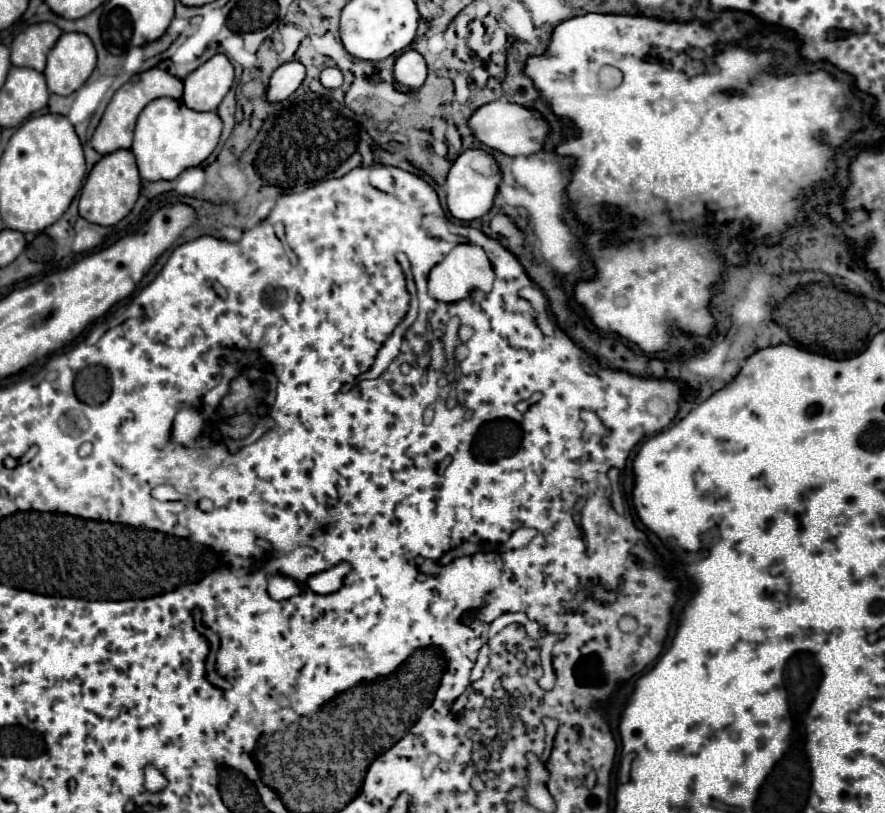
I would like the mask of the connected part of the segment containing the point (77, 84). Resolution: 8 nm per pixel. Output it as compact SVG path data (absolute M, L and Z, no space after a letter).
M61 34L57 46L49 52L45 80L53 94L69 96L79 90L95 70L97 54L93 42L85 34Z

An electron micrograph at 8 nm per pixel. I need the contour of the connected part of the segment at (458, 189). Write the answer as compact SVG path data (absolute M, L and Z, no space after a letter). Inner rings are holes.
M467 150L463 152L449 170L447 176L447 208L455 220L471 222L487 214L493 206L497 186L501 182L501 170L497 162L483 150Z

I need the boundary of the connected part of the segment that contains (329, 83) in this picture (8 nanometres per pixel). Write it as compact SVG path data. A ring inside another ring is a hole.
M325 68L321 72L321 84L327 88L327 90L333 90L333 88L339 88L343 84L343 74L341 70L337 68Z

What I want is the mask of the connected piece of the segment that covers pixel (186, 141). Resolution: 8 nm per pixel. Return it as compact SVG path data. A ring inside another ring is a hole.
M157 98L137 118L135 140L131 152L135 154L141 180L173 180L185 168L199 166L217 146L221 136L221 118L217 112L195 112L187 108L181 100Z

